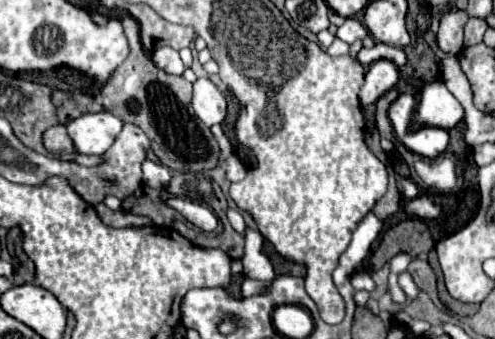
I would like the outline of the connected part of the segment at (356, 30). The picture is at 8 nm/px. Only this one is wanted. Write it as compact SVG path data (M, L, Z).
M347 17L345 19L345 23L337 29L337 33L335 33L339 39L343 39L343 41L347 41L347 43L353 43L355 39L363 39L365 35L367 35L367 29L363 27L363 23L359 23L357 19L353 19L353 17Z

